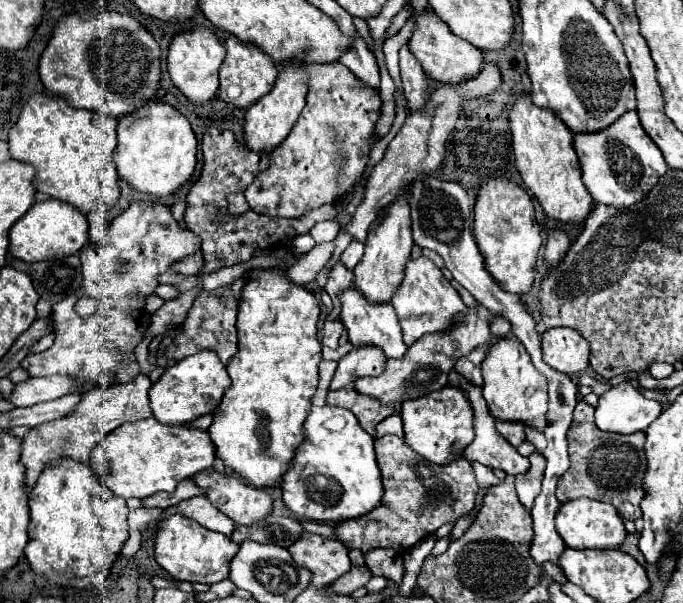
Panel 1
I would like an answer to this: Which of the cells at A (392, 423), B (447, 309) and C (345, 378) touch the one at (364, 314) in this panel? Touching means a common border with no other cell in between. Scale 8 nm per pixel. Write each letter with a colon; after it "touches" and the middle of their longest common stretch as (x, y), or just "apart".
A: apart
B: touches (399, 324)
C: touches (376, 348)

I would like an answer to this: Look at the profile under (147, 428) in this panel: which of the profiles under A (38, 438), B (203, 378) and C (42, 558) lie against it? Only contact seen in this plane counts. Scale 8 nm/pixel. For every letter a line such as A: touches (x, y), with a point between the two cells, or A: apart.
A: touches (113, 430)
B: touches (166, 424)
C: touches (102, 485)

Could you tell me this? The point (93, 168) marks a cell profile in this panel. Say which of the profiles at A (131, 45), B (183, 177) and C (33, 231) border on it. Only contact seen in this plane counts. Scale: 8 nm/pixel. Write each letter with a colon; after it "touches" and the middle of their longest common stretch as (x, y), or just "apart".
A: touches (81, 108)
B: touches (114, 153)
C: touches (69, 204)

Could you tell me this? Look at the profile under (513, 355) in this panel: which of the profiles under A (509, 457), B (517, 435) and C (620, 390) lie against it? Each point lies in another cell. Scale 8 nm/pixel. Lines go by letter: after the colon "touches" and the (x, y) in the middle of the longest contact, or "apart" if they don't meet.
A: touches (486, 405)
B: touches (511, 422)
C: apart

